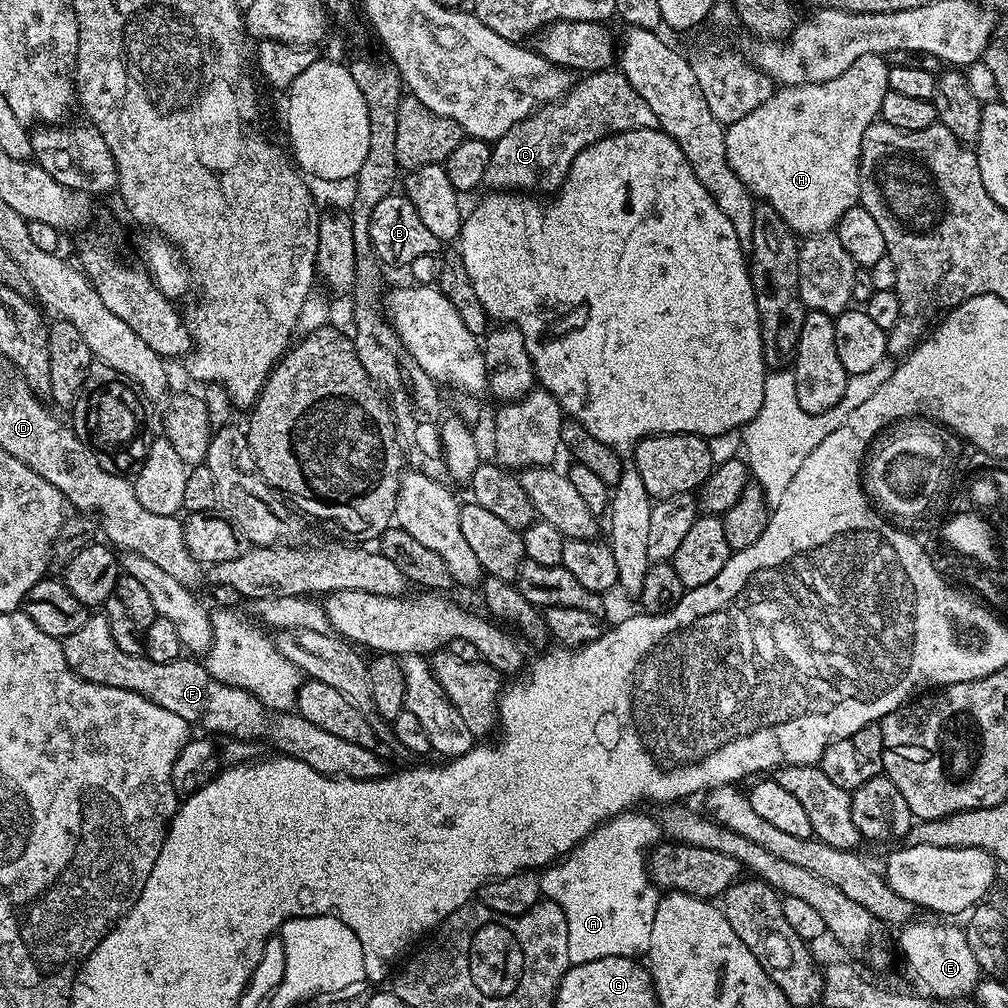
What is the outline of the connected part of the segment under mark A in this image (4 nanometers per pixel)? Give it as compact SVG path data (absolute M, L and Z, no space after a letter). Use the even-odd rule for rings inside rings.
M644 810L619 812L605 824L599 824L588 837L568 855L545 867L539 873L540 894L553 900L566 916L566 950L569 965L594 962L598 958L631 956L640 958L650 946L650 930L654 927L654 914L658 910L662 892L652 883L648 862L653 848L661 843L662 824Z

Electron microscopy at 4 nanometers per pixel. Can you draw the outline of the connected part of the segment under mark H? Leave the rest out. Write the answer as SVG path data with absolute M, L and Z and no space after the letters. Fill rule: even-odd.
M862 54L862 58L858 58L858 62L854 62L854 66L850 66L850 70L846 70L842 74L838 74L838 78L830 78L830 82L818 82L817 84L793 84L791 86L780 86L773 91L770 98L766 98L766 102L762 102L762 106L758 106L758 110L750 110L750 114L746 114L746 118L738 118L738 122L727 125L724 133L726 134L726 158L730 162L730 166L734 170L734 174L738 174L738 178L742 178L742 182L752 191L753 197L757 201L770 205L774 210L778 210L778 214L786 222L786 226L790 226L792 231L801 237L807 238L817 236L819 232L830 232L839 224L842 214L846 214L846 210L857 207L860 202L860 151L862 150L862 134L866 134L866 130L870 125L877 123L880 107L882 106L882 98L886 98L888 93L888 69L889 61L884 56L878 54Z

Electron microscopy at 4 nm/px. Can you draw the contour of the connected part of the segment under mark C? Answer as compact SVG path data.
M589 72L577 79L561 100L531 112L492 144L492 165L486 170L484 184L492 190L531 190L536 194L552 194L564 185L568 167L578 153L586 150L586 146L615 132L659 126L654 110L650 110L646 98L634 90L623 72Z

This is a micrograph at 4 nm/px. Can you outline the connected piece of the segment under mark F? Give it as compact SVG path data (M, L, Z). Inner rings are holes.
M103 614L89 615L86 626L74 630L74 634L63 637L66 662L84 680L102 686L114 686L122 690L136 692L150 702L178 714L190 726L196 724L208 732L222 732L236 740L265 740L276 747L277 753L293 756L296 760L314 766L327 776L346 776L349 780L377 780L385 775L384 760L379 751L358 746L358 742L346 742L346 738L337 738L314 722L306 722L295 710L277 710L267 708L254 694L245 688L230 686L208 673L203 663L181 658L163 664L154 662L147 656L125 654L118 650L114 638L110 638L110 622Z

